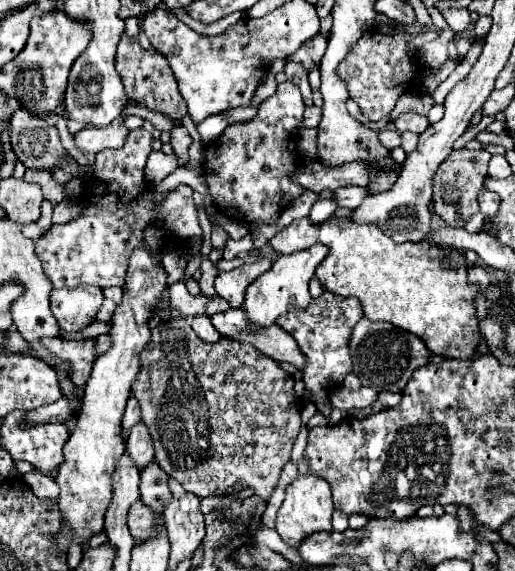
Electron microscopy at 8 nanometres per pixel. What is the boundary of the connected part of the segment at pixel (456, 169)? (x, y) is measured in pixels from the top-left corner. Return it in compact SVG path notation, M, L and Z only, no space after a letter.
M458 149L448 155L448 159L440 165L436 175L432 177L434 195L432 195L432 209L438 217L442 217L450 227L464 227L466 221L480 211L478 207L478 193L482 189L490 153L486 149L470 151L470 149Z

